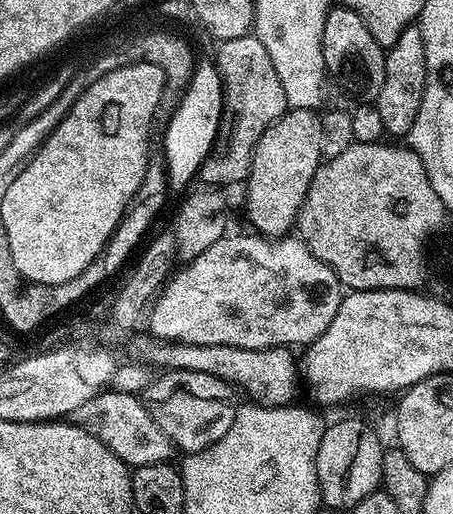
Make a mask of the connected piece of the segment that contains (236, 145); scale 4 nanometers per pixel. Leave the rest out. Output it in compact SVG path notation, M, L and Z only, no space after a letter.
M251 35L240 39L228 39L217 46L216 64L222 78L222 117L219 119L218 133L211 144L210 153L203 159L200 170L200 181L206 187L241 186L250 173L252 155L256 151L256 143L260 143L260 135L280 119L287 111L284 83L280 83L280 75L276 75L276 67L272 63L272 55L268 55L268 47L257 37Z

